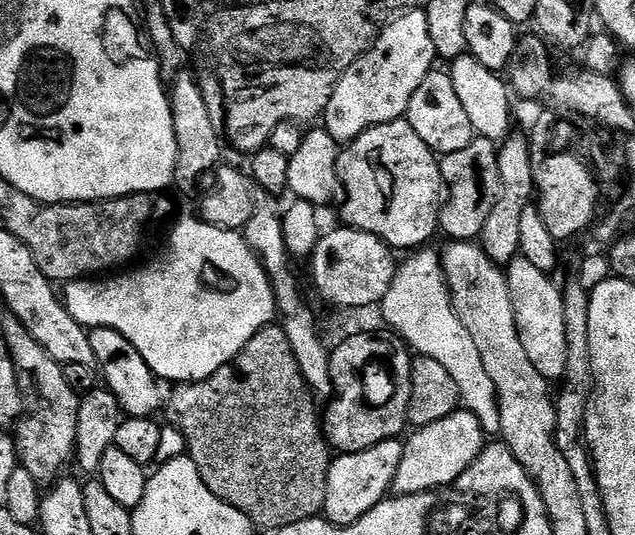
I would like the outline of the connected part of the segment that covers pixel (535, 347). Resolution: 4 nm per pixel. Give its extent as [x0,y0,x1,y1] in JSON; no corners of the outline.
[505,256,568,380]

